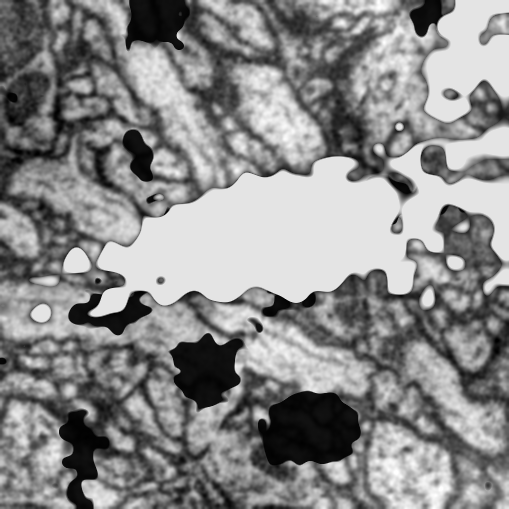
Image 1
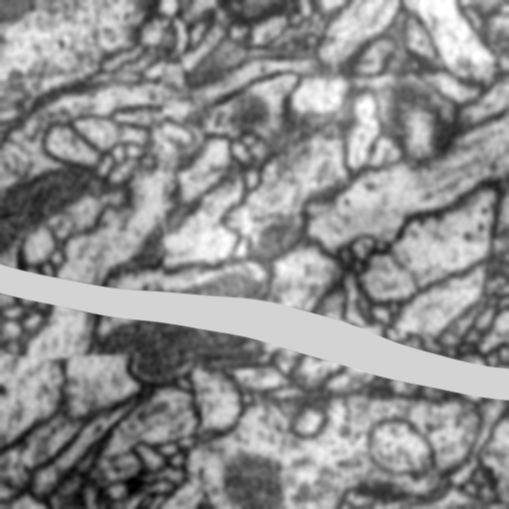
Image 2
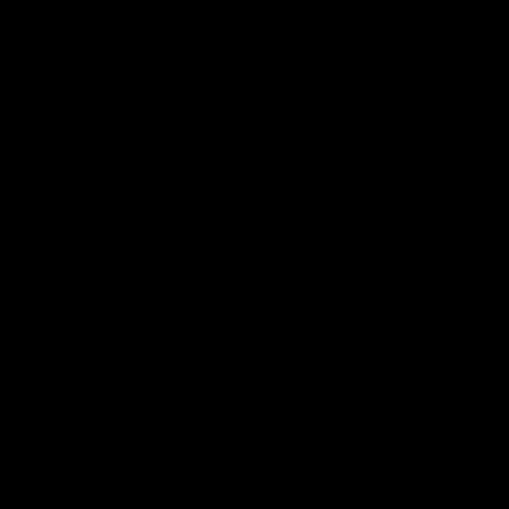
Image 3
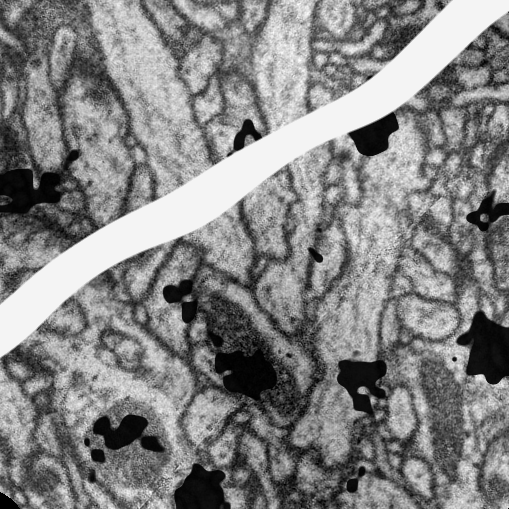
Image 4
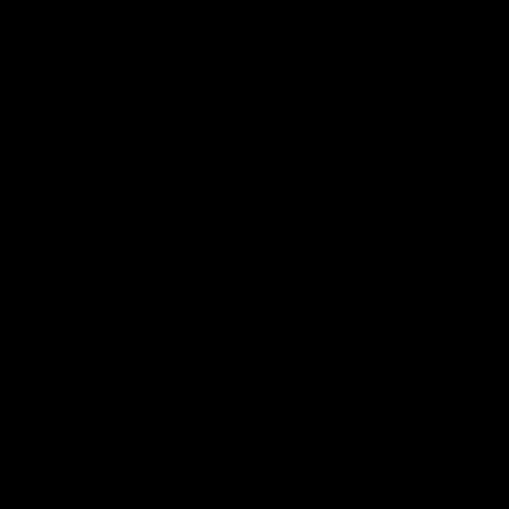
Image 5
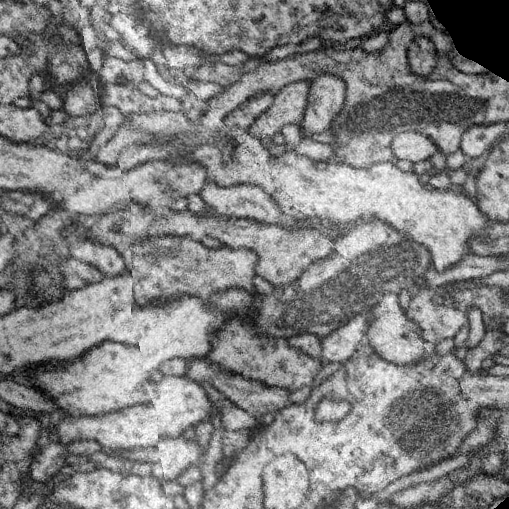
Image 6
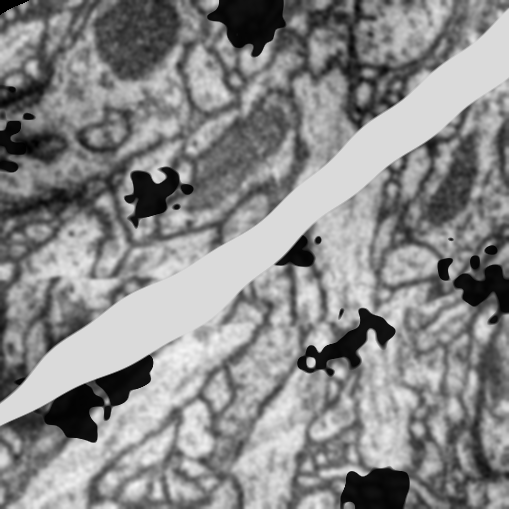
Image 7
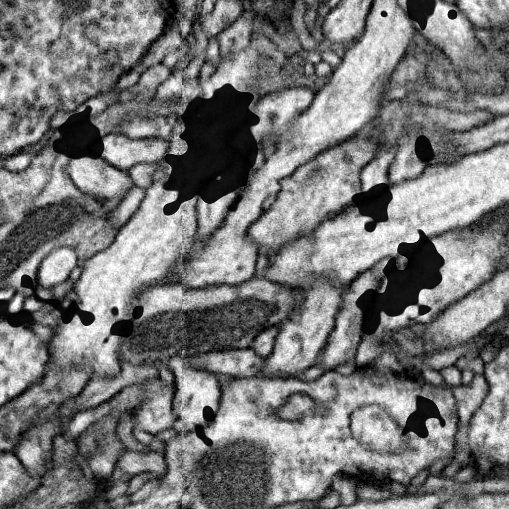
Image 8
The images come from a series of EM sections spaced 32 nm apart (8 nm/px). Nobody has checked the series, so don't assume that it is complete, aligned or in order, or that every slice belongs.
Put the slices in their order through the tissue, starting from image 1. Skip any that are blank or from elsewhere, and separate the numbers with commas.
1, 7, 4, 8, 6, 2

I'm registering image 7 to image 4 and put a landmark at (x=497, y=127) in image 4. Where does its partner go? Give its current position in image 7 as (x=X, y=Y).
(x=473, y=482)

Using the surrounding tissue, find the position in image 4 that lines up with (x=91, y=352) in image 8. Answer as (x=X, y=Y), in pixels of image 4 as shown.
(x=314, y=446)

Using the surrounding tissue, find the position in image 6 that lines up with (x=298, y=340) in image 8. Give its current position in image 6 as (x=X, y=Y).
(x=283, y=364)

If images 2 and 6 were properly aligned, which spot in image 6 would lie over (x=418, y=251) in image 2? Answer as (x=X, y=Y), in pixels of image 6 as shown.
(x=123, y=369)

